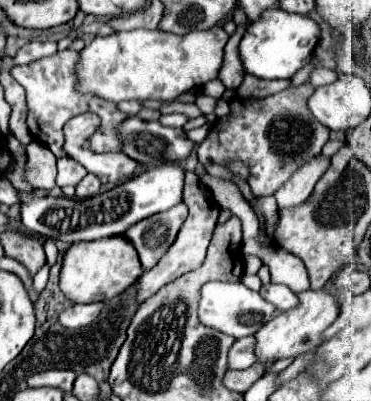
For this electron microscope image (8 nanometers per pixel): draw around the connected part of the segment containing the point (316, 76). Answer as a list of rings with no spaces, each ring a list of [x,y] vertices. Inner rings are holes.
[[[318,66],[318,68],[312,72],[312,76],[310,76],[310,84],[312,84],[314,88],[318,88],[318,86],[322,86],[322,84],[334,82],[336,78],[338,78],[338,72],[328,70],[328,68],[324,68],[324,66]]]

